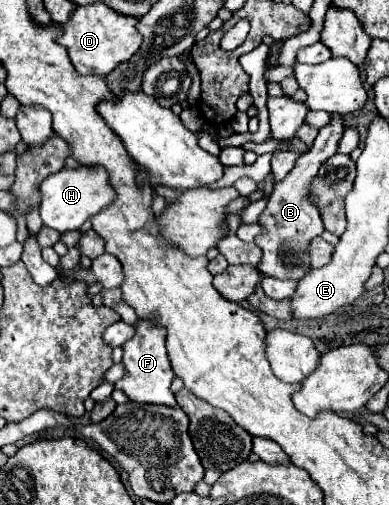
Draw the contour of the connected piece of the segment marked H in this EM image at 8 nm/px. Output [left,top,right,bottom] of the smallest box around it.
[40,165,114,233]

